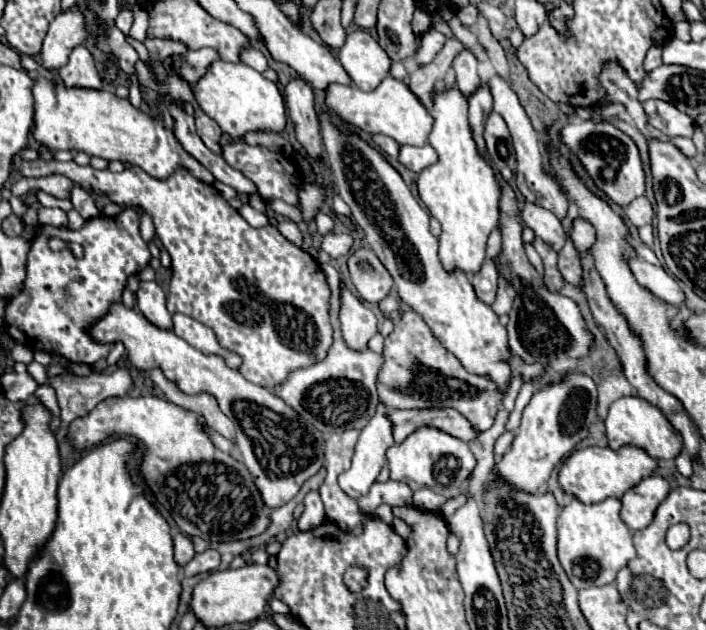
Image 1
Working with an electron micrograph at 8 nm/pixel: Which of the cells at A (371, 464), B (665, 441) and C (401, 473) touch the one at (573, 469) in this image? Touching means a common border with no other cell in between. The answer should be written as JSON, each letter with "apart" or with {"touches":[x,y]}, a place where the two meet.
{"A":"apart","B":{"touches":[639,447]},"C":"apart"}

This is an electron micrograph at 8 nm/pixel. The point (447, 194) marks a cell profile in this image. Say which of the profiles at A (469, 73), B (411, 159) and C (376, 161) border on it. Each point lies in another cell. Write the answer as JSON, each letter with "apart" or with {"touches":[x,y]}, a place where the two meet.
{"A":{"touches":[460,91]},"B":{"touches":[432,163]},"C":{"touches":[441,262]}}

